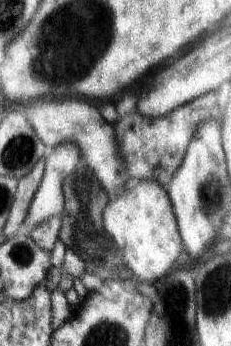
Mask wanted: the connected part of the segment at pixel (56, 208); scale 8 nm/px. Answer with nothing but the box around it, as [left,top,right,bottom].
[23,144,81,229]

